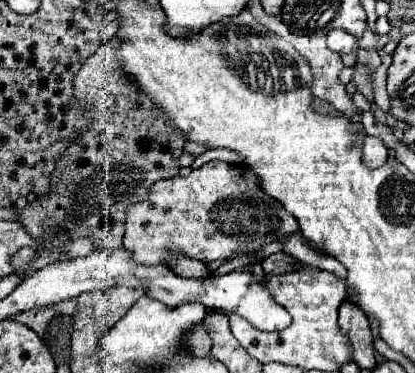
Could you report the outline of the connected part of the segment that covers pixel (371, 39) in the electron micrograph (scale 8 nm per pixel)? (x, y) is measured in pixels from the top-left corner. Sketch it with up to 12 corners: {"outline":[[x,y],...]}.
{"outline":[[366,22],[358,46],[364,50],[376,50],[379,44],[386,44],[390,36],[378,38]]}

